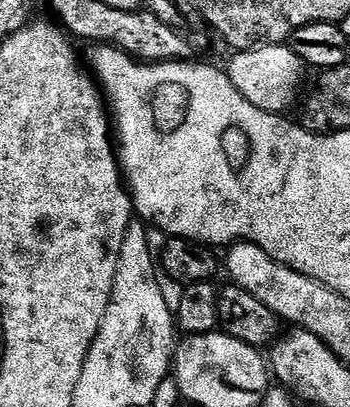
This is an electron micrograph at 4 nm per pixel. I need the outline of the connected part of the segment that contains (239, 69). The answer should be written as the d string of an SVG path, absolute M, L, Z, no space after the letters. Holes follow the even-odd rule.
M287 44L261 45L259 49L246 49L231 54L232 62L226 65L228 77L234 87L254 107L267 113L287 114L288 108L301 96L300 84L304 81L306 66L304 60ZM300 93L300 94L299 94Z

